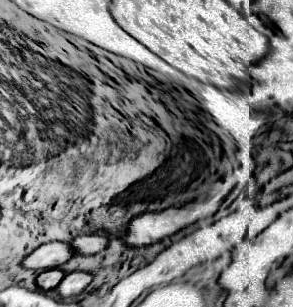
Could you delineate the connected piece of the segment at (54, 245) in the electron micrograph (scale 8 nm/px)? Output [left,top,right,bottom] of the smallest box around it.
[23,242,77,270]

